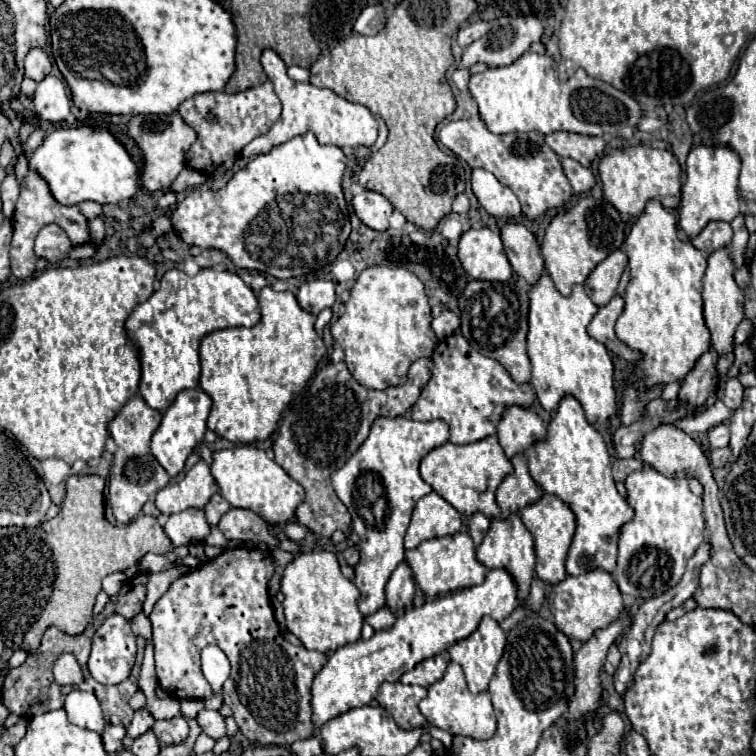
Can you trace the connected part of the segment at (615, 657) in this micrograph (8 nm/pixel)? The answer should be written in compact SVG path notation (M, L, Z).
M612 645L610 651L608 651L608 657L606 657L606 665L604 665L604 669L606 669L606 673L614 675L614 671L616 671L618 665L620 665L620 651L618 651L616 645Z

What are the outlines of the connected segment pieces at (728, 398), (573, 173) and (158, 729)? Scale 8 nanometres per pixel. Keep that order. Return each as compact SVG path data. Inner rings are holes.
M730 377L726 381L726 389L724 389L724 399L722 401L734 411L742 403L742 393L744 393L744 387L738 381L738 377Z
M560 159L562 161L562 167L564 167L564 173L574 189L576 195L584 195L584 193L590 193L590 189L596 185L596 177L590 169L582 167L578 161L574 159Z
M176 715L172 719L156 721L152 731L156 733L156 737L158 737L162 747L176 745L176 743L182 743L188 737L188 723L184 721L182 715Z

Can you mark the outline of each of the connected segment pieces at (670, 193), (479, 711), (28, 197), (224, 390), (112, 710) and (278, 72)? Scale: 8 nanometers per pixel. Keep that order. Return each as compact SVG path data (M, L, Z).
M644 145L628 147L624 151L612 151L600 159L598 173L604 187L604 197L622 213L640 217L648 201L656 199L666 209L676 209L680 205L682 189L682 167L674 153L666 149L650 149Z
M448 663L444 677L428 687L428 697L420 701L420 713L428 719L428 725L448 731L450 735L468 735L470 739L490 739L496 733L496 715L488 693L472 695L466 687L460 665Z
M18 155L16 165L14 165L14 175L16 175L18 185L20 185L20 199L16 203L16 211L14 211L14 217L12 217L14 239L12 239L12 245L10 245L10 267L12 267L12 273L18 279L30 279L34 275L34 265L36 265L36 257L34 257L32 247L34 247L34 239L36 239L38 231L48 223L56 223L68 233L68 237L72 239L74 245L82 245L82 243L88 241L88 221L78 211L78 207L60 205L52 197L48 183L36 171L32 171L28 167L28 157L26 155Z
M264 287L258 293L258 301L260 301L262 319L254 327L220 329L206 335L200 345L200 361L202 361L200 389L206 391L214 403L208 417L208 429L214 431L218 437L232 441L234 445L266 441L276 431L282 411L288 407L292 397L306 387L322 355L326 353L324 341L314 331L316 317L312 313L306 313L290 291L274 291L272 287Z
M137 637L136 643L136 662L130 677L124 683L120 683L120 685L112 685L112 687L100 685L94 691L96 697L98 697L98 701L100 701L106 722L112 723L112 725L124 725L124 727L128 727L128 723L132 721L132 715L134 715L134 711L130 709L128 701L138 691L138 675L140 675L146 640L142 637Z
M264 49L262 67L264 67L268 79L274 83L274 91L282 101L282 117L278 123L272 125L272 129L266 135L256 137L254 141L250 141L244 147L244 151L242 151L244 157L264 155L264 153L272 151L272 147L278 147L278 145L286 143L288 139L294 139L296 135L304 135L308 131L312 131L316 135L320 145L336 145L336 147L360 147L360 145L370 147L378 139L378 123L364 105L348 103L346 99L338 97L330 89L320 89L312 83L292 81L286 73L284 61L272 49Z

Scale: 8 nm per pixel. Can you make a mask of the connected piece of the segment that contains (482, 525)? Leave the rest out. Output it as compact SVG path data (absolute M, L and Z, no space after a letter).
M474 513L470 517L470 521L468 521L468 533L470 533L470 537L472 537L472 541L474 541L476 547L482 543L484 535L488 533L488 527L490 527L490 519L486 515Z

